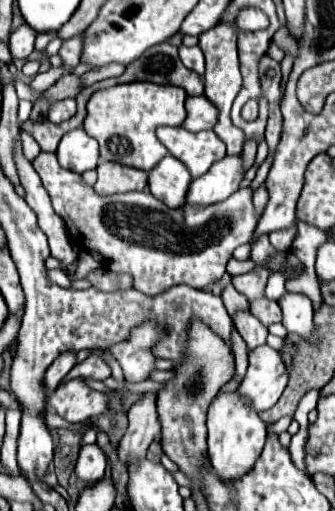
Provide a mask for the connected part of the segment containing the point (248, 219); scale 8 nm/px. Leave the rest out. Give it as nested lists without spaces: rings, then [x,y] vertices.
[[[41,152],[31,164],[49,192],[55,212],[63,218],[73,244],[97,250],[115,270],[131,274],[137,282],[135,288],[149,296],[177,284],[203,290],[221,280],[233,250],[247,244],[253,226],[257,226],[249,188],[237,190],[217,206],[185,204],[181,208],[167,208],[149,192],[101,196],[83,182],[81,174],[61,168],[53,152]]]

